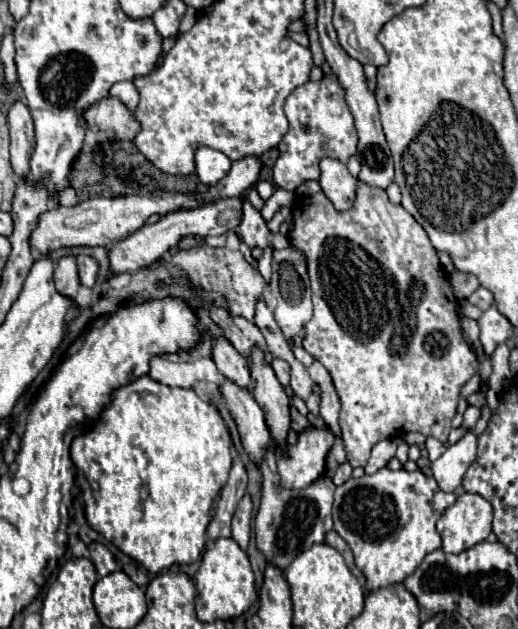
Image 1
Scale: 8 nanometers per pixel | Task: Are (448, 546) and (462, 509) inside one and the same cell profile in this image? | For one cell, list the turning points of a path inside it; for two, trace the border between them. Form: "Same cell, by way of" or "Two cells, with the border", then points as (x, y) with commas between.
Same cell, by way of (453, 546), (459, 526)

